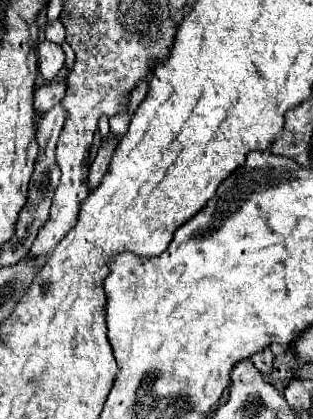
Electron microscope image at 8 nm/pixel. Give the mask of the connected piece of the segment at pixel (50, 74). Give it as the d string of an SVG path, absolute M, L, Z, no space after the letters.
M42 41L36 47L36 55L38 55L38 69L42 73L42 77L46 81L52 81L64 67L64 51L60 45L50 43L50 41Z

